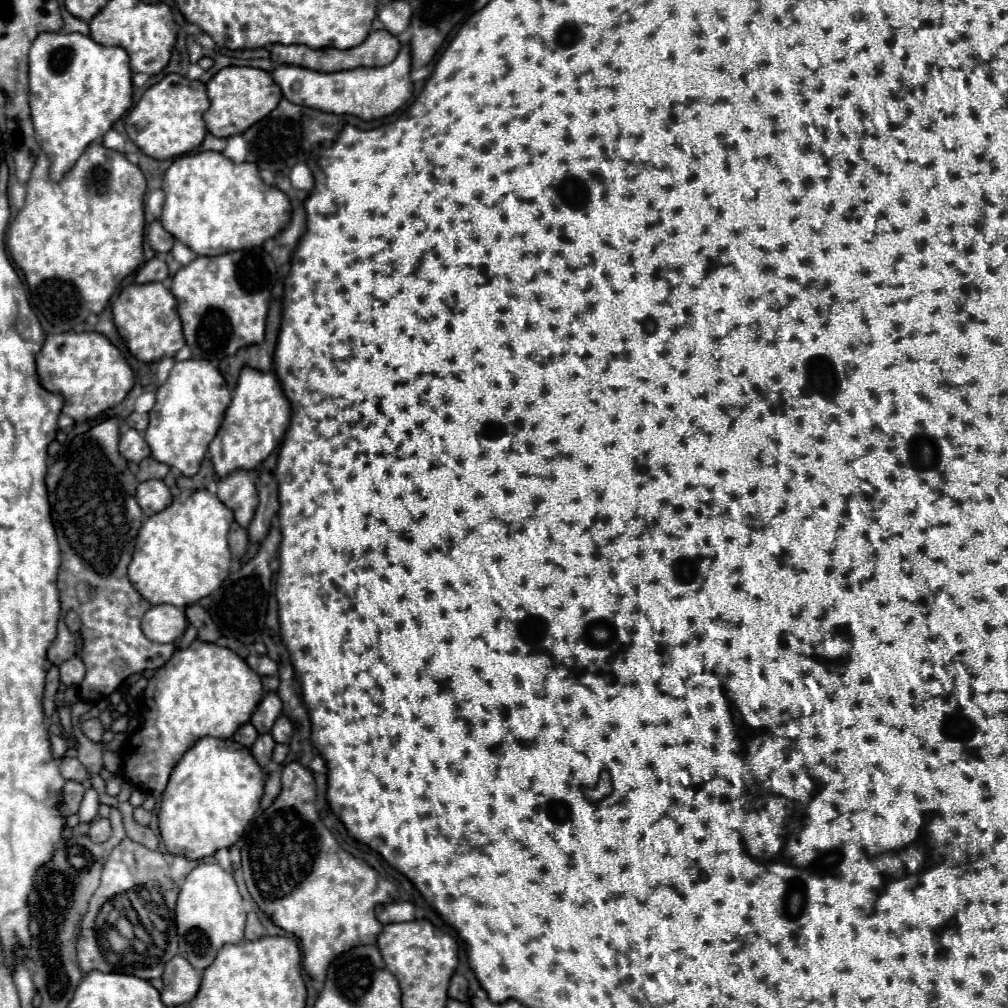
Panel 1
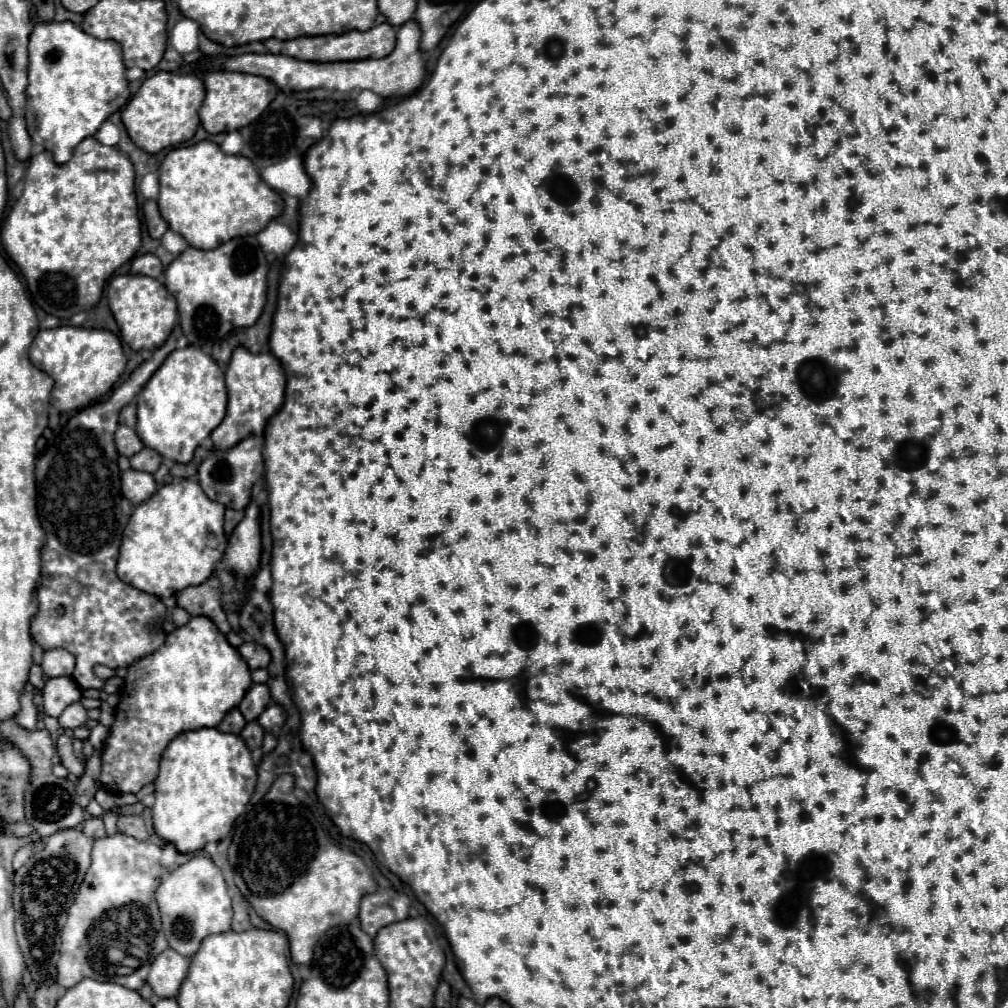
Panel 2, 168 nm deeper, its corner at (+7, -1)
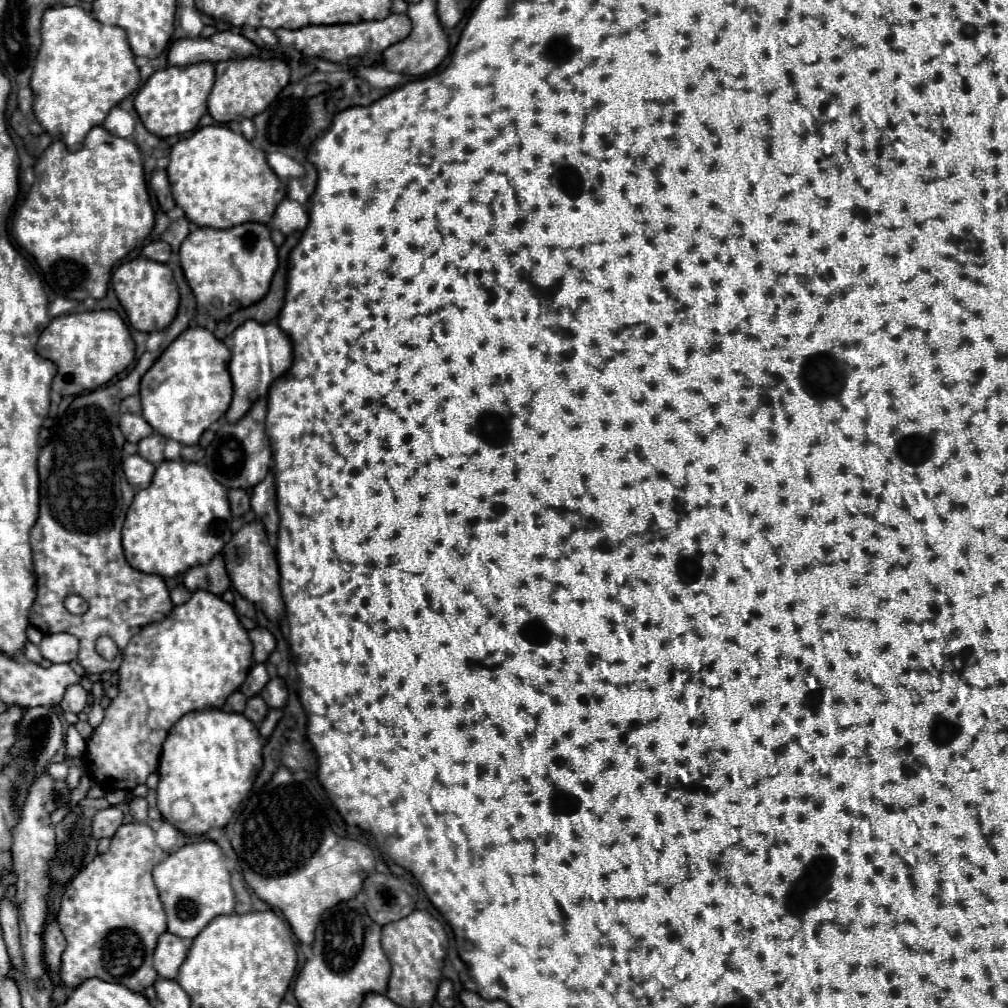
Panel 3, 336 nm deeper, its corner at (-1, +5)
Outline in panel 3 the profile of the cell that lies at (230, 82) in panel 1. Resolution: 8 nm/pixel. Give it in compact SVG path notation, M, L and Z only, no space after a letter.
M247 57L241 61L219 61L215 65L215 87L207 99L209 115L217 123L239 121L243 117L255 117L265 111L271 101L289 83L289 65L281 59Z

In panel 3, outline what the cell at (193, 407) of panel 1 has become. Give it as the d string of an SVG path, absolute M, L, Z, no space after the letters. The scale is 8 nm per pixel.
M203 327L187 329L183 331L155 361L155 365L143 375L141 379L141 403L143 403L143 417L145 421L163 437L179 441L181 445L197 445L201 435L219 419L225 415L225 411L231 405L233 397L233 383L229 377L229 363L231 351L227 345L219 339L215 339L213 333L209 333Z

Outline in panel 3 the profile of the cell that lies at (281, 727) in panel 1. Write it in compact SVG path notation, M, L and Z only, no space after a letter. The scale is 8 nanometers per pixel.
M273 677L265 685L265 689L261 691L261 697L263 697L263 701L267 703L269 709L283 709L287 705L287 697L289 697L285 681L279 679L279 677Z

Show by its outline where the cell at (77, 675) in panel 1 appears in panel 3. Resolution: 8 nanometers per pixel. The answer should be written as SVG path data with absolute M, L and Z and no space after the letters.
M55 633L55 635L45 635L39 649L41 655L51 663L71 663L77 659L79 641L69 633Z

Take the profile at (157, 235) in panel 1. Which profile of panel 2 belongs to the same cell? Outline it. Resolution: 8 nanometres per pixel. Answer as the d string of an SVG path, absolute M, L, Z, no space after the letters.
M145 201L143 203L143 215L145 215L145 223L147 223L147 229L149 229L149 235L159 239L167 231L167 223L165 223L165 219L159 213L157 201Z

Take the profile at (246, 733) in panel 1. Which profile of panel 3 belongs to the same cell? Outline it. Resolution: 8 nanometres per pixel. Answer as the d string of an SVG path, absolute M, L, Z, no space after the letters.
M235 691L235 693L225 701L223 709L225 709L225 713L243 713L245 705L247 705L247 697L245 697L241 691Z

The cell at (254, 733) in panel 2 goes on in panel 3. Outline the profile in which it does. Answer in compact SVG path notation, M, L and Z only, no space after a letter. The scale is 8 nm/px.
M257 695L257 697L251 697L249 701L247 701L247 707L245 707L245 717L249 717L249 721L253 721L255 725L261 725L263 723L263 719L267 717L267 713L269 713L269 707L265 705L265 701Z

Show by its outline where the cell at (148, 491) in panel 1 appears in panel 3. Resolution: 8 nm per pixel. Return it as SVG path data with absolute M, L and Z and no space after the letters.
M131 455L123 461L123 471L127 481L133 485L133 489L145 489L145 485L149 485L149 477L153 477L153 469L155 465L145 461L139 455Z

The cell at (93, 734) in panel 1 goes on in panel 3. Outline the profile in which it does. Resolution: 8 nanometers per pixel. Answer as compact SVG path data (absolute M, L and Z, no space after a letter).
M71 685L65 691L65 697L61 701L61 709L65 713L81 713L87 707L87 691L81 685Z

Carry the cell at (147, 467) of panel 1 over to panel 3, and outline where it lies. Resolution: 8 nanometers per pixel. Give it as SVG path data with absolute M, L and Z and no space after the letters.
M157 433L139 441L139 455L153 465L159 465L161 461L165 461L163 449L165 449L165 437L161 437Z

